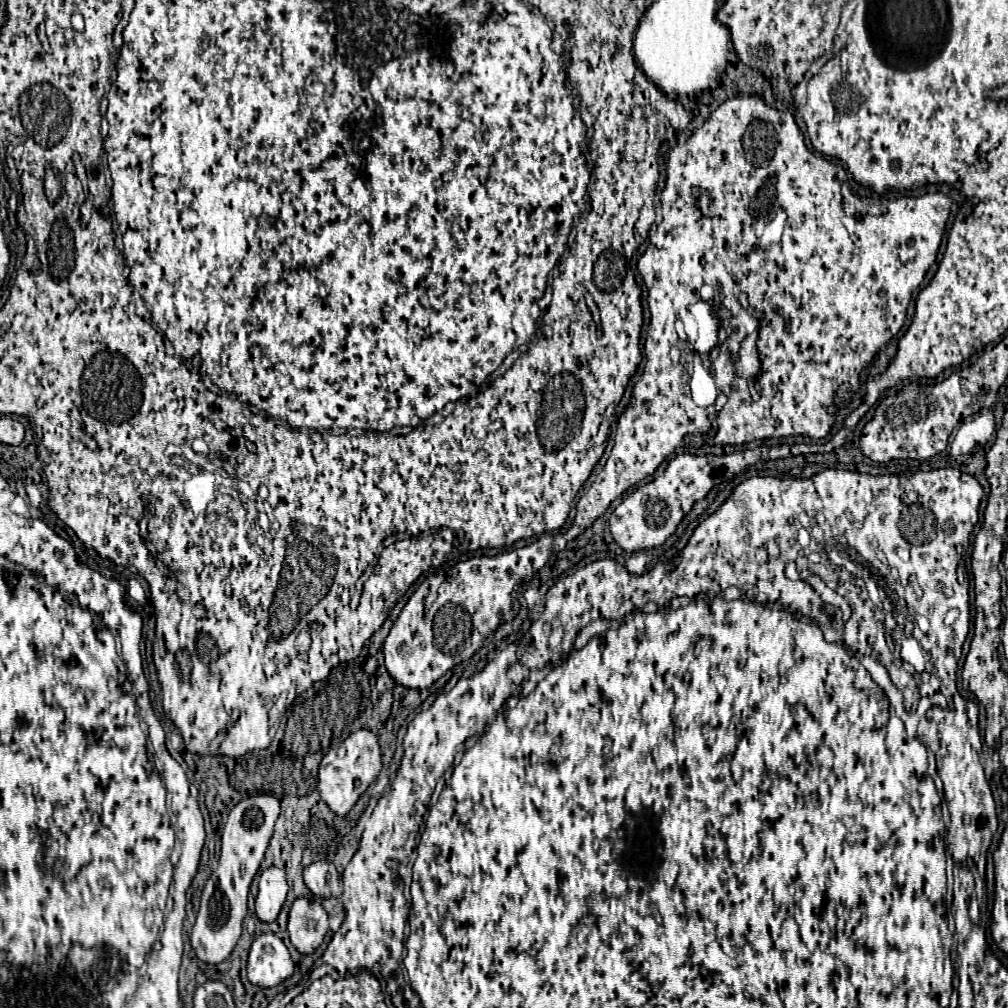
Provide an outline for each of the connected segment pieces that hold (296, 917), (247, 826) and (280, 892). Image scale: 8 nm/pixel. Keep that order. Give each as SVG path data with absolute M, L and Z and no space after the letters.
M300 897L290 907L288 937L302 955L312 955L328 931L328 913L318 899Z
M254 795L240 801L228 815L222 831L222 849L218 869L210 875L200 897L200 911L190 935L196 957L208 965L218 965L230 957L240 935L242 921L248 913L246 897L250 883L264 859L268 841L274 833L276 819L280 815L280 801L274 795Z
M268 867L260 875L260 891L256 897L256 915L264 923L276 921L282 905L286 903L288 883L286 873L278 867Z

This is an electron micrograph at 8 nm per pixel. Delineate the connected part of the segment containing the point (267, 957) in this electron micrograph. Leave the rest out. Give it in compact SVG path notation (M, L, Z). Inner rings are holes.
M274 933L254 939L248 955L248 981L258 987L274 987L294 973L294 961Z

